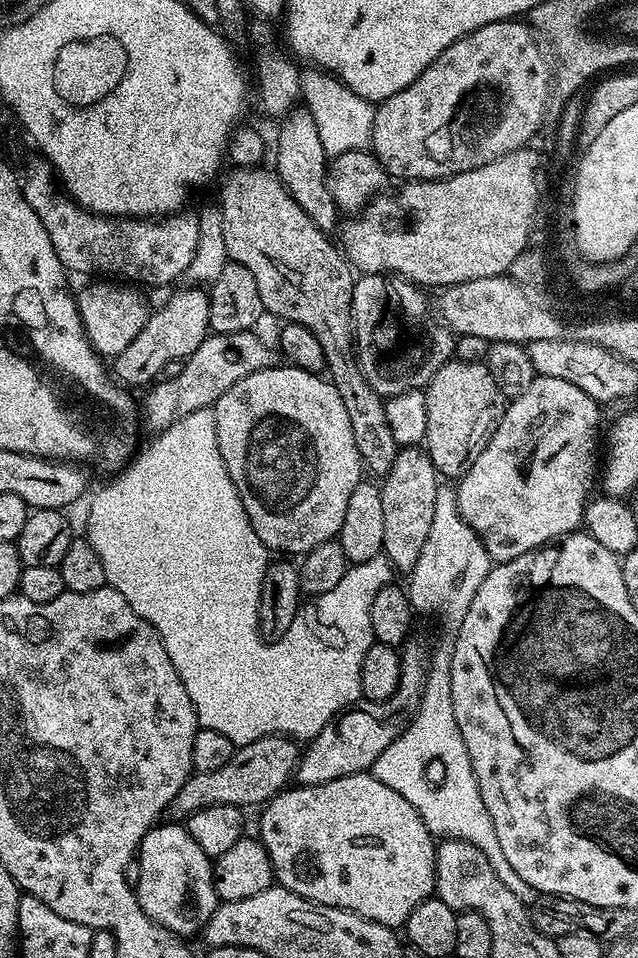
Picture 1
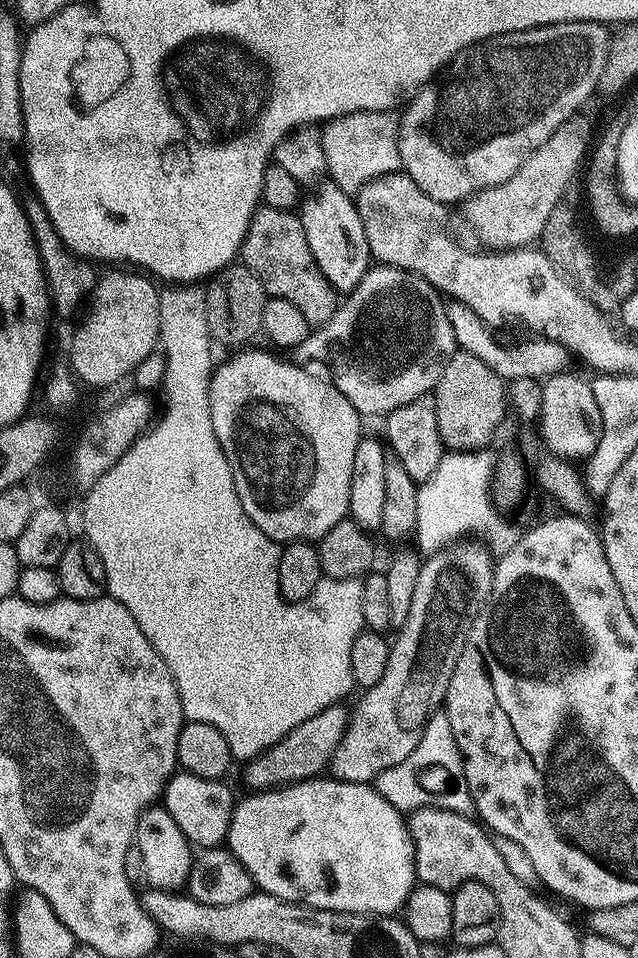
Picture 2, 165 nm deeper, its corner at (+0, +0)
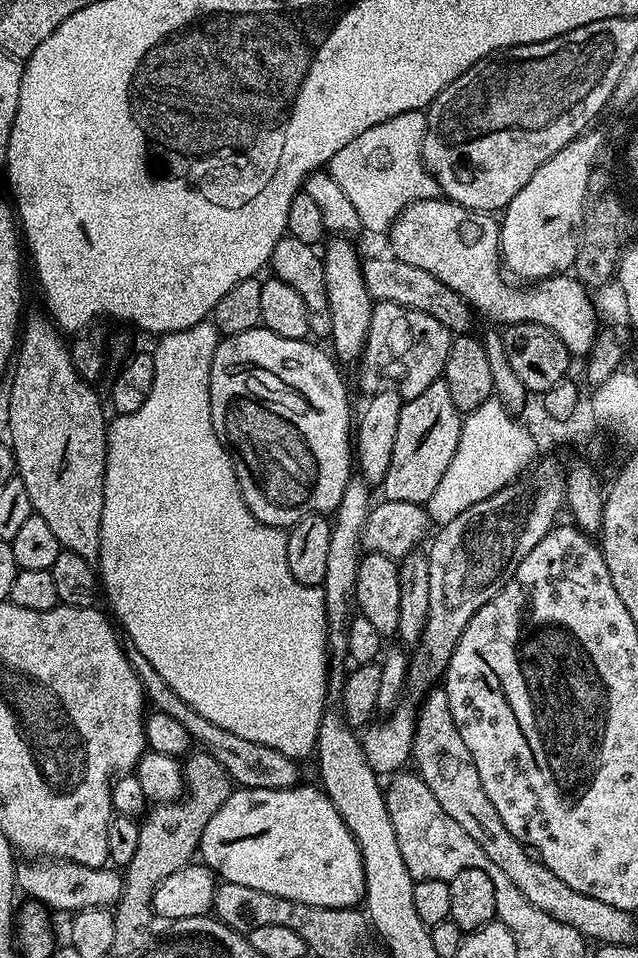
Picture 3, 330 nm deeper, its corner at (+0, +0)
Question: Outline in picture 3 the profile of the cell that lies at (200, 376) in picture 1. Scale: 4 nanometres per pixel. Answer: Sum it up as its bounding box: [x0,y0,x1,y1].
[358,301,453,401]

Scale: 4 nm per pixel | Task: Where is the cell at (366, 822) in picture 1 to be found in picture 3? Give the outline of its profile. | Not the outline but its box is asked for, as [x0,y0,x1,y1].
[198,788,364,908]

